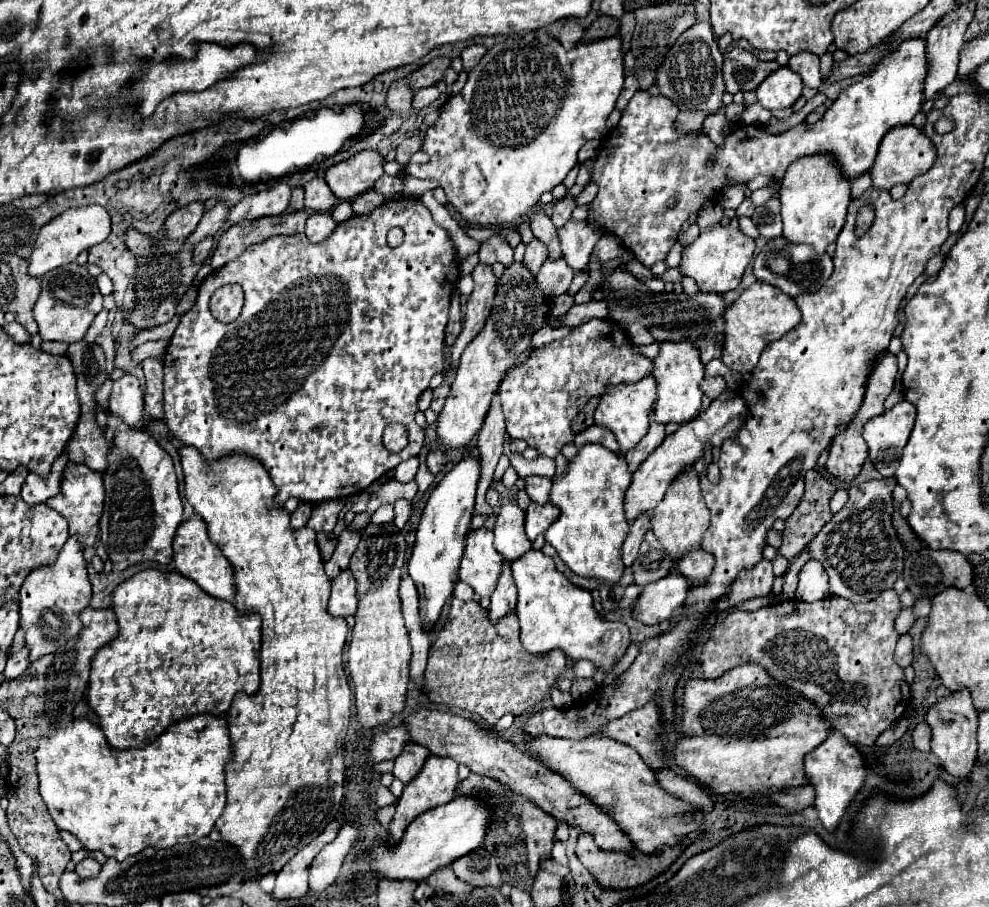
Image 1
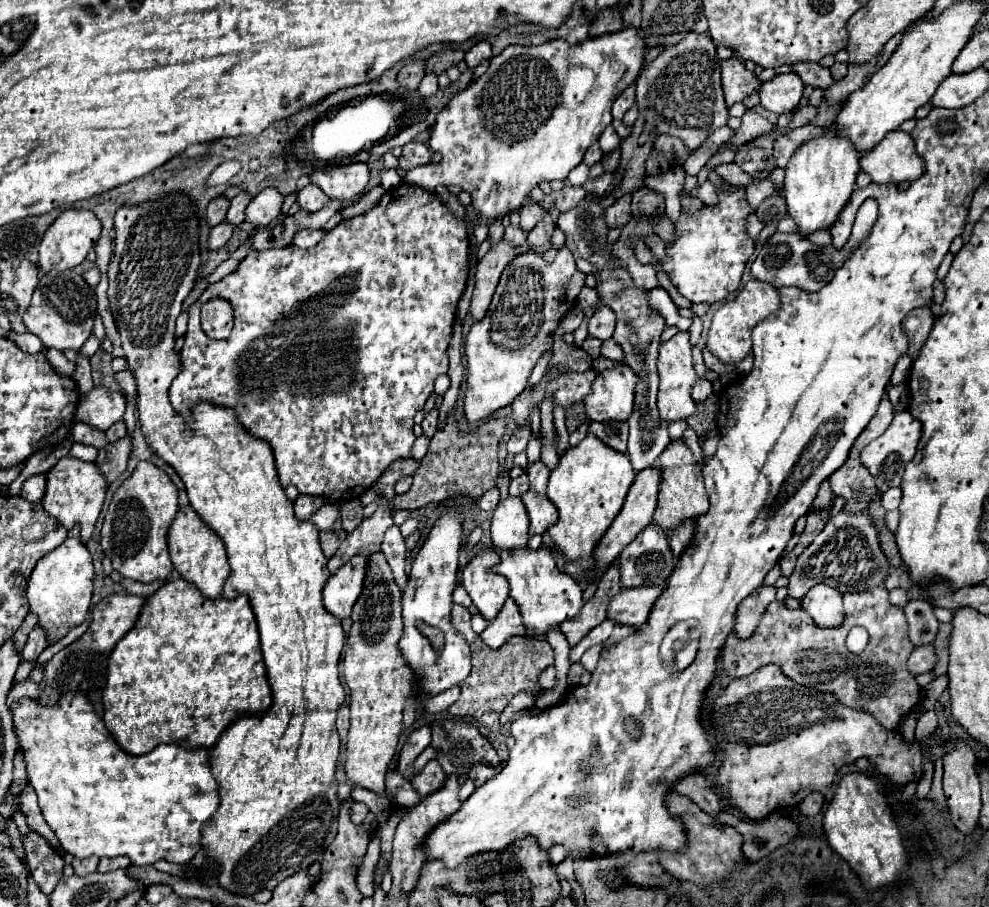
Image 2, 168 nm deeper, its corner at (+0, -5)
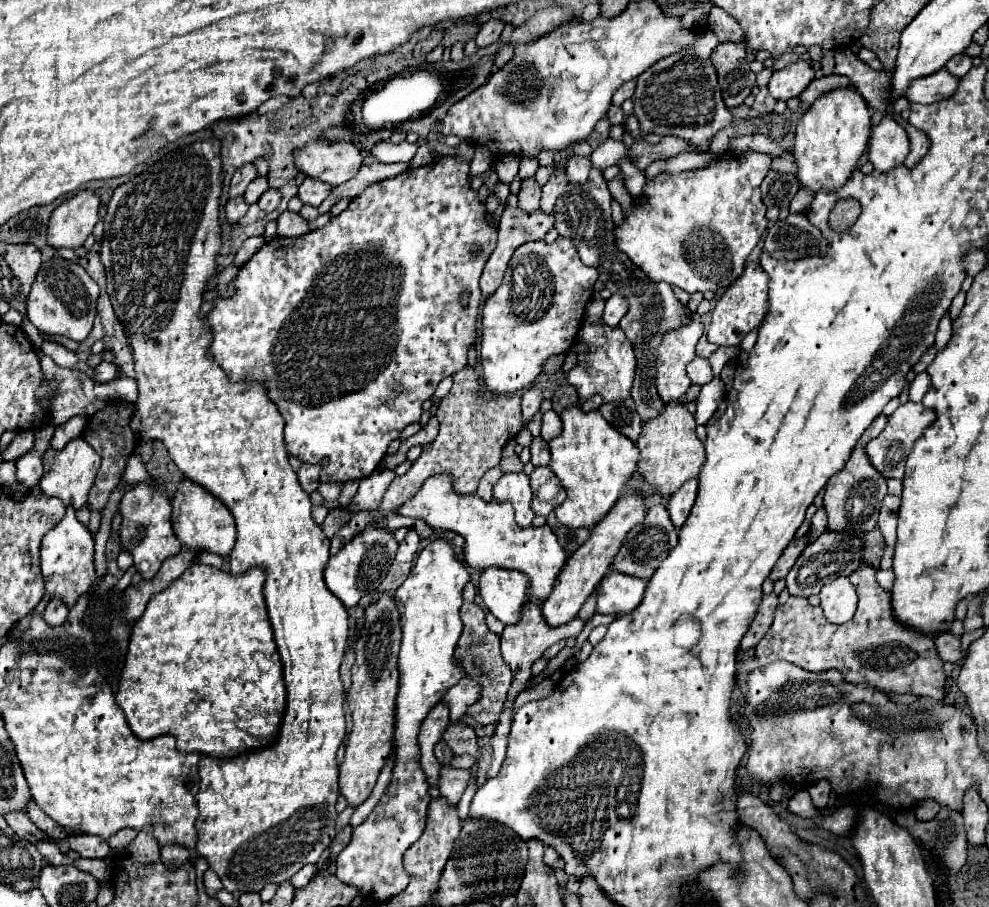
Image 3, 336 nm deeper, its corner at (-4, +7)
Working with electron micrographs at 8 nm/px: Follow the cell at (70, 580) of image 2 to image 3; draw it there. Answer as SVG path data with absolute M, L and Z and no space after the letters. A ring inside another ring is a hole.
M66 508L64 518L42 538L42 564L40 566L46 580L46 592L52 596L64 596L64 602L70 608L94 582L96 578L94 538L88 532L88 528L76 518L74 508Z

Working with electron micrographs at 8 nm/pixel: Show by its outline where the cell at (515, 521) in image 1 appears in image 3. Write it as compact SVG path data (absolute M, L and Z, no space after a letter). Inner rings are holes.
M506 472L496 484L494 484L494 498L512 502L516 510L516 522L518 526L530 526L534 512L530 508L532 502L532 488L530 480L524 472Z

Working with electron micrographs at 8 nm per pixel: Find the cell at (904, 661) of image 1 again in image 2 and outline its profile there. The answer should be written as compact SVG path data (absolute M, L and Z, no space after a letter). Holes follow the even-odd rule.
M924 644L924 646L916 646L908 658L908 672L916 674L924 674L930 672L936 664L936 656L934 656L934 648L932 644Z

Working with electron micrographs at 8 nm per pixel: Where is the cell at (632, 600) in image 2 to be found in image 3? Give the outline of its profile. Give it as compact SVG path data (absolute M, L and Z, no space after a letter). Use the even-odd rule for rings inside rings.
M608 572L598 586L596 612L598 614L628 614L632 612L646 590L646 580L636 580L634 576L622 572Z

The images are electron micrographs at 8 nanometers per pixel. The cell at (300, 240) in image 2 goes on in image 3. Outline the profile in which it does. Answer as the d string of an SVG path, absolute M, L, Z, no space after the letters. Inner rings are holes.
M284 210L278 218L276 218L276 224L278 224L278 234L280 236L302 236L306 232L310 232L306 220L300 216L300 214L294 214L290 210Z

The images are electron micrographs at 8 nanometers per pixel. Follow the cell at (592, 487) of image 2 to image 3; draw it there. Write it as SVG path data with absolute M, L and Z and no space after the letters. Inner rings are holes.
M580 406L562 410L562 432L550 444L550 468L566 490L566 500L554 510L556 518L570 528L596 526L616 504L626 480L636 470L638 448L626 436L620 436L600 414L600 410L584 412Z

